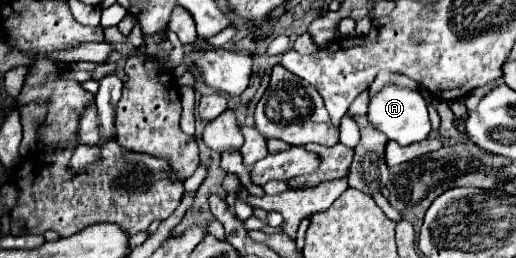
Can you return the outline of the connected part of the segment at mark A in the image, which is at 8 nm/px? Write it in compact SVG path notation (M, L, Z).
M386 86L376 96L370 98L368 120L372 122L372 126L376 130L384 132L390 140L398 142L400 146L420 142L420 140L428 138L428 134L432 130L430 128L430 118L428 118L428 106L426 106L426 100L422 98L422 94L416 92L416 90L396 88L396 86Z

